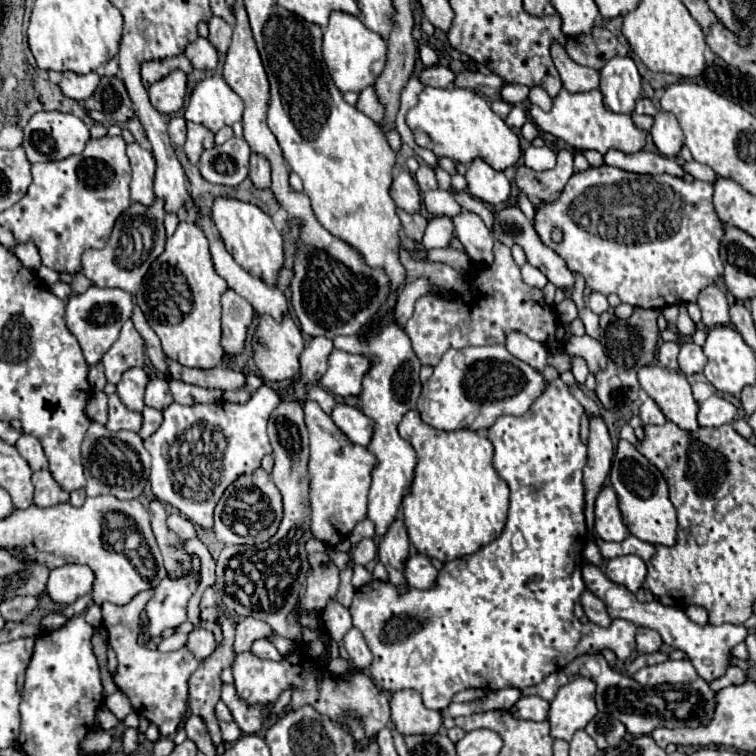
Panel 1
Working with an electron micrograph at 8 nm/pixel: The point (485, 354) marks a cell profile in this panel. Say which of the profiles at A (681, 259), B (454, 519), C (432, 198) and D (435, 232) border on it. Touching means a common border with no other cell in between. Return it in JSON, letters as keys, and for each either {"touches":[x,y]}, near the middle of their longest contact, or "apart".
{"A":"apart","B":{"touches":[443,429]},"C":"apart","D":"apart"}

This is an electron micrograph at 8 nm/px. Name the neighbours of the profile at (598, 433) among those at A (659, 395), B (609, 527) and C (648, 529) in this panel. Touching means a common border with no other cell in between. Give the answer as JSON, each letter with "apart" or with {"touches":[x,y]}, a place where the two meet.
{"A":"apart","B":{"touches":[594,508]},"C":{"touches":[611,460]}}

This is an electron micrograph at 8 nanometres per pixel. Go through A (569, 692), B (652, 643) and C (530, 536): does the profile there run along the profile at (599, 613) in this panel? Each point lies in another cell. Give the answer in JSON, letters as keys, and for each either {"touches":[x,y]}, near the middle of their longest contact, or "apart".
{"A":"apart","B":"apart","C":{"touches":[600,625]}}

